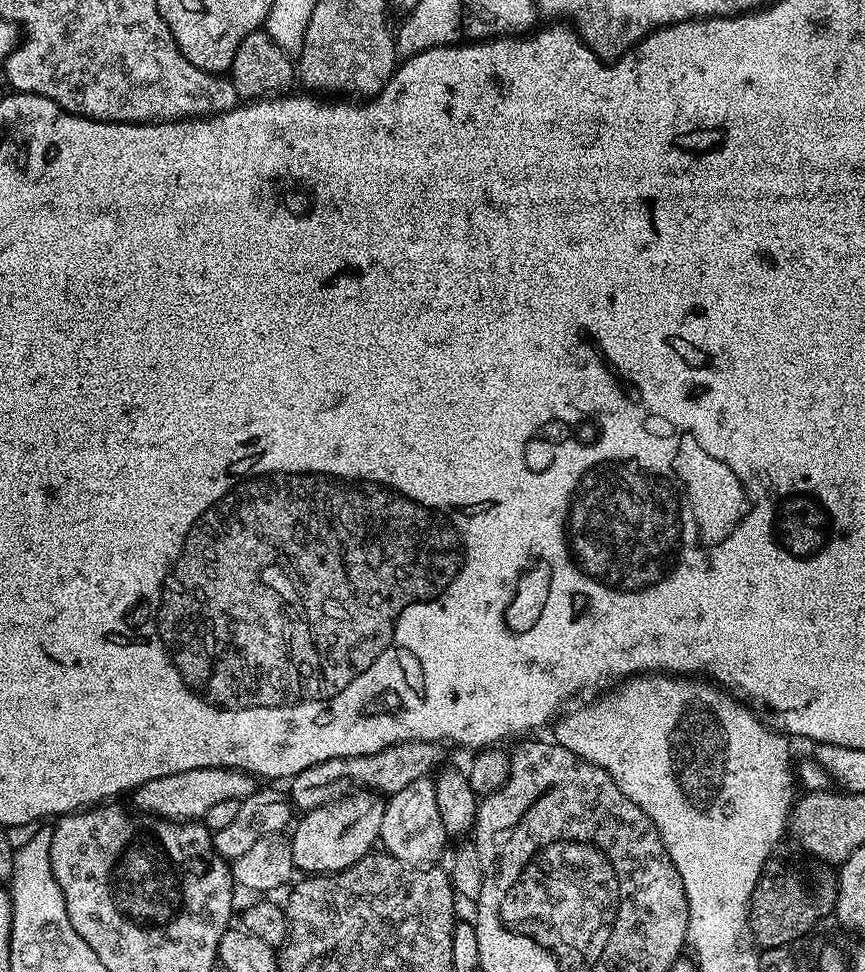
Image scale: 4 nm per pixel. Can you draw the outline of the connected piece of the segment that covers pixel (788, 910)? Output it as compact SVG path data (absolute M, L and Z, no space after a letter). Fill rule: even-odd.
M773 854L764 863L759 885L748 902L750 936L761 949L792 946L795 940L802 939L815 924L827 916L829 919L836 910L838 876L829 865L803 855L780 855Z

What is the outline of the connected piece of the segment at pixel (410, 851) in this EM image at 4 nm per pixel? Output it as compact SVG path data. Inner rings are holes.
M425 778L410 782L406 790L398 790L387 797L382 814L379 843L388 855L398 858L403 864L432 866L444 852L450 840L442 817L438 814L438 802L434 799L432 780Z

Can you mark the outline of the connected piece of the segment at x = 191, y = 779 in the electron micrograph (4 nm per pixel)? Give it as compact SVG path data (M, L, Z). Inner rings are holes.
M195 768L146 782L136 789L132 799L141 808L141 813L177 822L196 822L204 817L210 806L227 800L245 800L257 787L257 781L249 773L236 768Z

